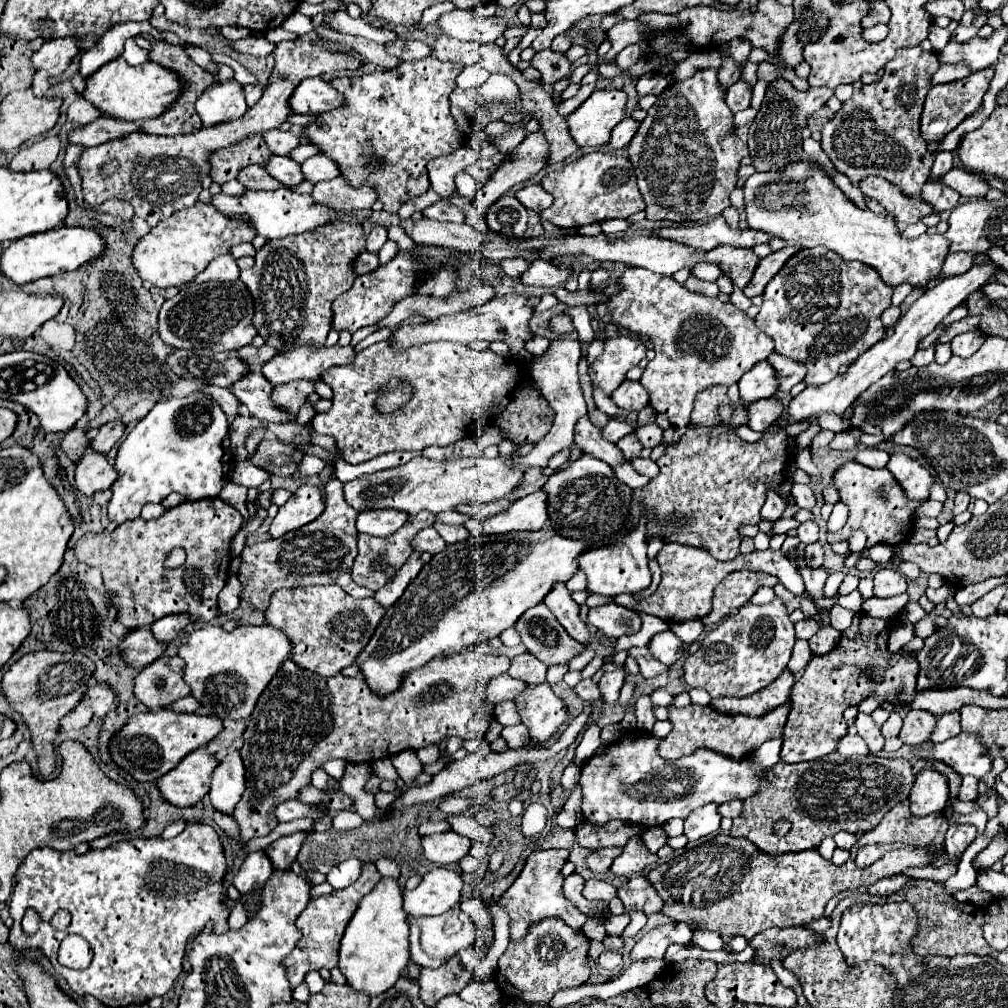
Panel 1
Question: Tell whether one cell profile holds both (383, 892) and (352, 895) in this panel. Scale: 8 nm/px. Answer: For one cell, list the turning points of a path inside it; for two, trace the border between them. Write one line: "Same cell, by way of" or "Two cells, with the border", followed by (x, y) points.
Two cells, with the border (337, 966), (341, 940), (350, 919), (358, 910), (360, 901), (370, 891), (374, 890), (374, 887), (383, 876)

